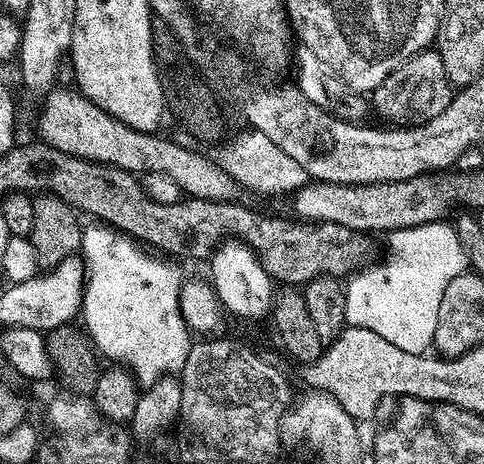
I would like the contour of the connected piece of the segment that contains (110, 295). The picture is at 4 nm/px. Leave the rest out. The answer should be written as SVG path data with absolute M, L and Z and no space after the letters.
M91 223L91 226L88 224L84 228L81 256L86 265L86 284L83 288L82 324L96 350L111 360L108 362L126 367L143 387L155 385L168 375L178 374L193 344L193 333L179 310L179 273L173 266L158 261L163 259L150 255L155 256L136 244L126 233L120 233L110 225Z

